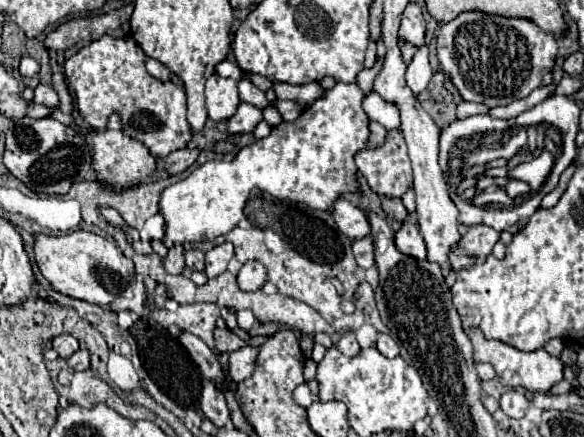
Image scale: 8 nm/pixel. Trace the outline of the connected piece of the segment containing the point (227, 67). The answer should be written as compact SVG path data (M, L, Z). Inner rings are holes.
M224 60L224 62L220 62L218 66L215 67L216 73L224 78L232 78L232 80L242 80L244 78L244 72L240 70L240 66L236 64L236 62L232 62L232 60Z

